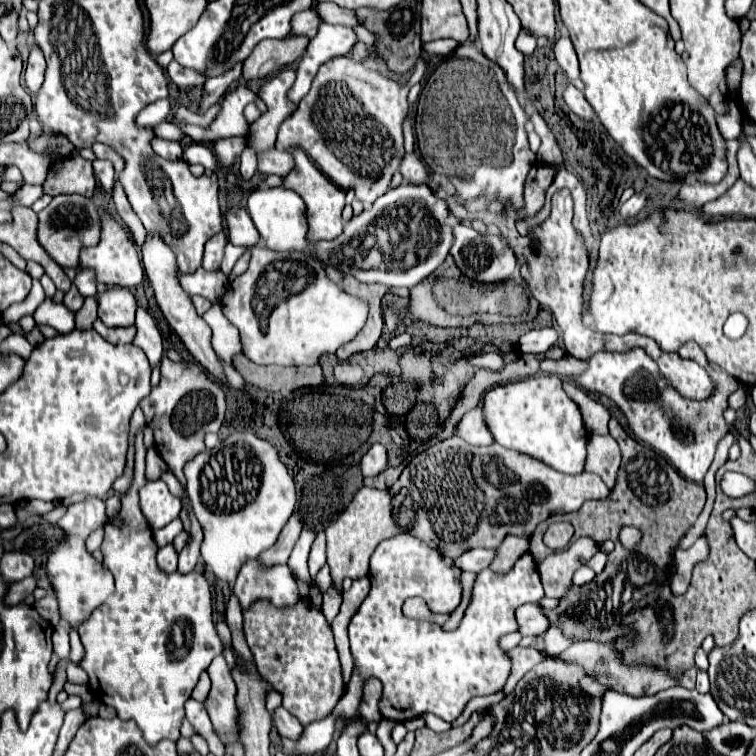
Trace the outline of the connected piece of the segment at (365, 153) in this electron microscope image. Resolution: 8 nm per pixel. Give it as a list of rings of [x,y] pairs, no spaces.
[[[339,56],[327,60],[309,90],[309,94],[299,102],[299,108],[293,116],[289,116],[279,130],[275,146],[279,150],[291,150],[291,148],[303,148],[307,156],[317,164],[317,168],[329,176],[339,188],[347,190],[353,188],[357,200],[363,204],[373,204],[381,194],[387,192],[391,176],[397,172],[401,160],[403,160],[403,122],[407,116],[407,102],[405,96],[409,92],[409,86],[401,86],[385,76],[381,76],[375,70],[365,68],[361,62]]]

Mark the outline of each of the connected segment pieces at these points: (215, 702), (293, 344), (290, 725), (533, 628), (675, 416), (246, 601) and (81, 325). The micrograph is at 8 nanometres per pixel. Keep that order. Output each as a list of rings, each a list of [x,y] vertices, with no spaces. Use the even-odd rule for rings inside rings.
[[[217,656],[209,666],[211,676],[211,692],[205,700],[205,708],[209,718],[213,720],[213,728],[221,738],[223,746],[229,746],[239,740],[239,722],[237,722],[237,708],[235,708],[235,682],[231,678],[229,666],[223,656]]]
[[[263,244],[251,248],[249,268],[229,282],[223,294],[223,314],[231,324],[237,326],[241,336],[243,354],[255,364],[277,364],[277,366],[313,366],[321,354],[333,354],[341,344],[357,336],[367,320],[367,304],[355,296],[345,294],[333,284],[323,270],[319,260],[305,252],[273,252]]]
[[[277,708],[273,712],[273,726],[283,736],[299,736],[303,732],[303,726],[299,724],[299,720],[293,714],[289,714],[285,708]]]
[[[523,604],[515,610],[521,636],[541,636],[549,628],[549,620],[537,604]]]
[[[685,342],[679,348],[679,354],[695,360],[709,372],[715,382],[715,392],[709,398],[689,400],[679,396],[679,392],[675,392],[661,376],[657,362],[643,348],[631,348],[627,352],[595,352],[587,360],[587,370],[573,378],[587,392],[597,392],[611,398],[627,418],[627,426],[637,442],[665,454],[687,480],[703,482],[709,464],[713,462],[717,440],[729,432],[723,410],[727,408],[727,396],[739,388],[739,382],[731,374],[711,366],[697,342]]]
[[[257,558],[251,559],[237,575],[234,594],[243,609],[257,600],[269,600],[275,608],[289,608],[301,600],[297,582],[287,564],[269,569],[261,567],[265,566]]]
[[[85,298],[83,308],[75,314],[75,322],[79,330],[89,330],[93,326],[93,322],[97,320],[97,298]]]

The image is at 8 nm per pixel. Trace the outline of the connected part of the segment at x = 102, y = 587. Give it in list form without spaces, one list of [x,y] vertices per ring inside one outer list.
[[[87,498],[83,502],[75,502],[67,508],[67,514],[57,522],[57,526],[63,530],[63,540],[51,550],[47,556],[47,576],[51,582],[51,588],[55,592],[55,598],[59,602],[59,614],[61,620],[67,622],[71,628],[77,628],[83,624],[95,608],[107,602],[107,598],[113,594],[113,576],[111,572],[93,558],[93,554],[85,548],[87,536],[103,526],[107,520],[105,514],[105,502],[99,498]]]

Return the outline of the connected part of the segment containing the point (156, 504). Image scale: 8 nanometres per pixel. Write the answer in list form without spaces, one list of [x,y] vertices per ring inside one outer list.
[[[163,480],[147,482],[139,490],[139,502],[145,520],[153,530],[167,526],[171,520],[179,518],[181,512],[181,500],[169,492]]]

